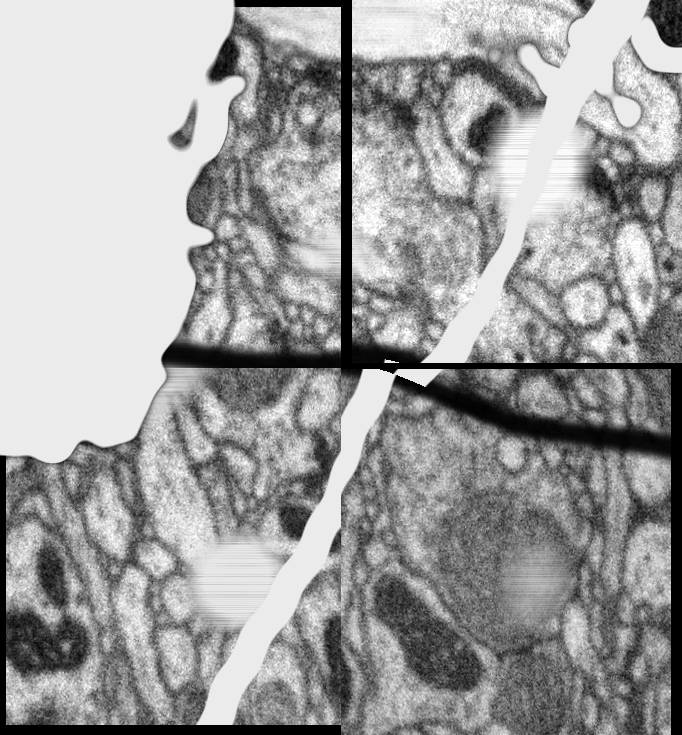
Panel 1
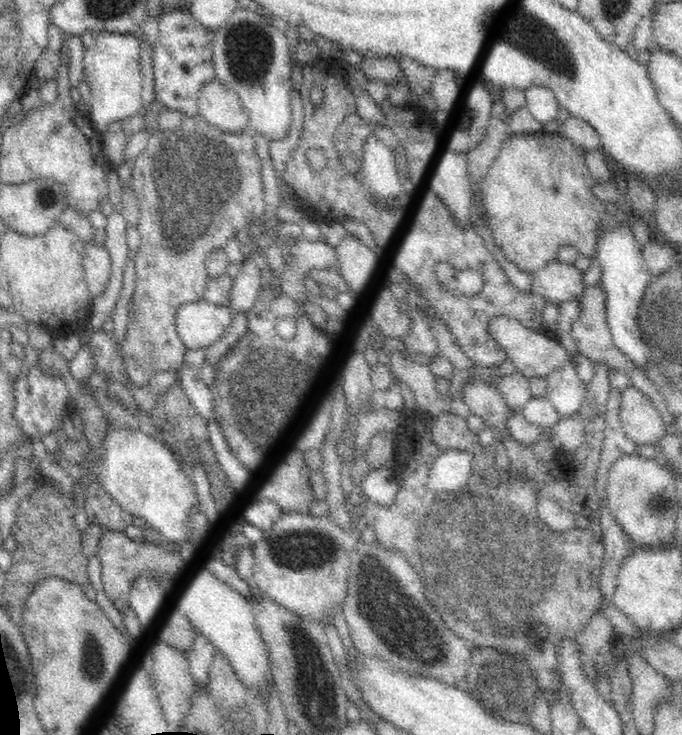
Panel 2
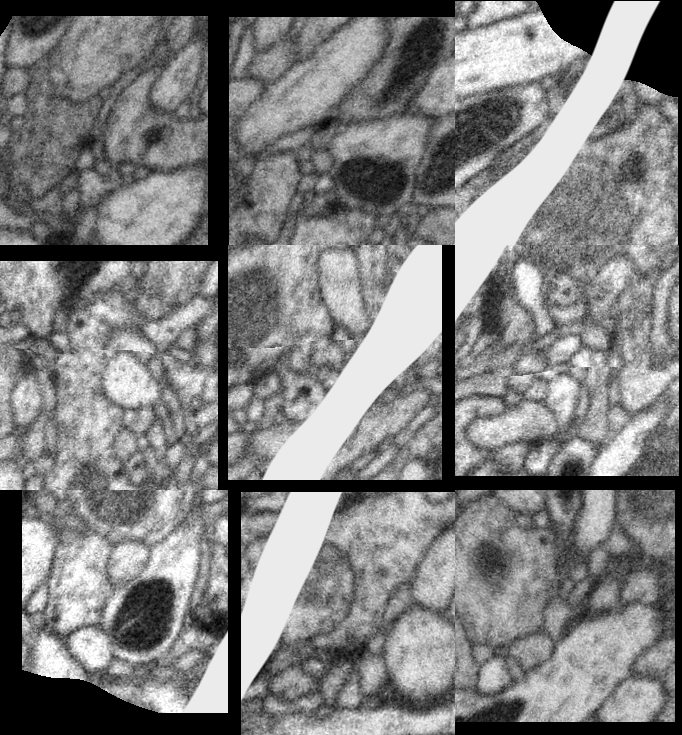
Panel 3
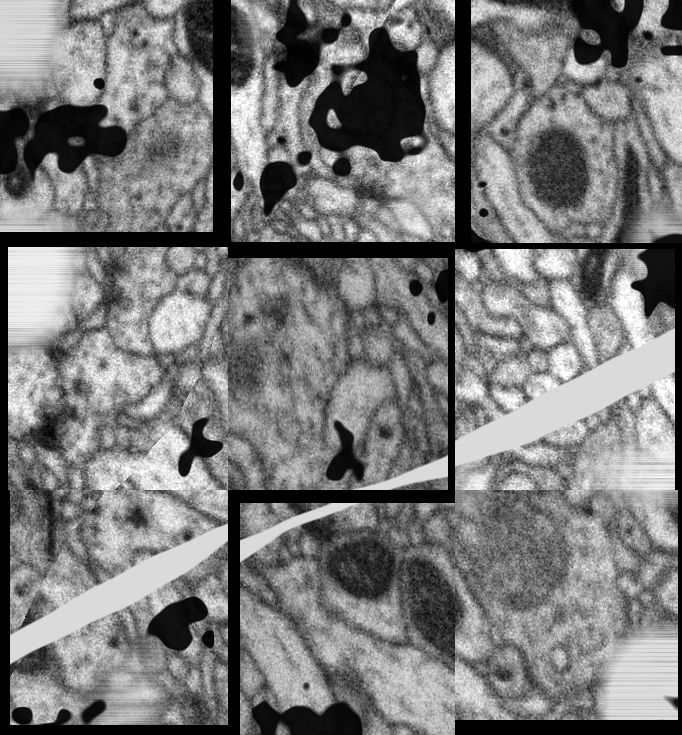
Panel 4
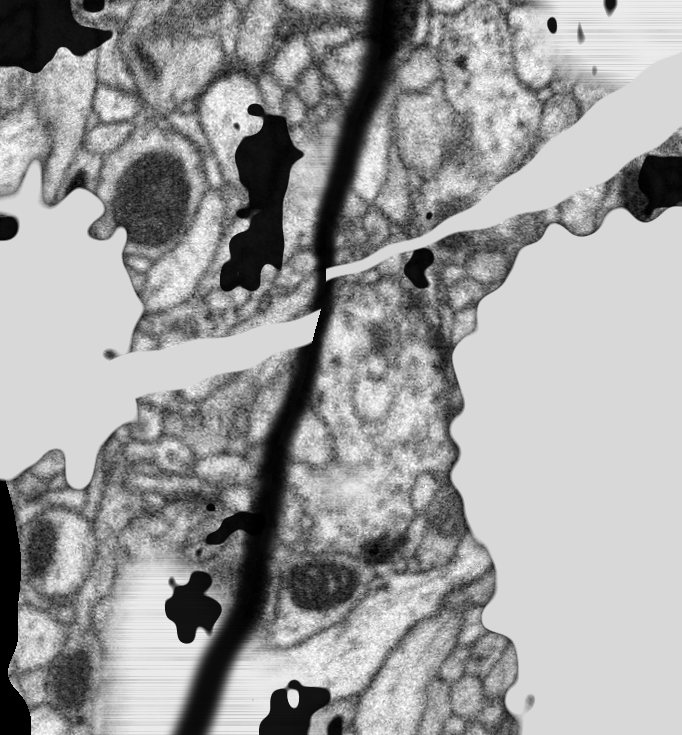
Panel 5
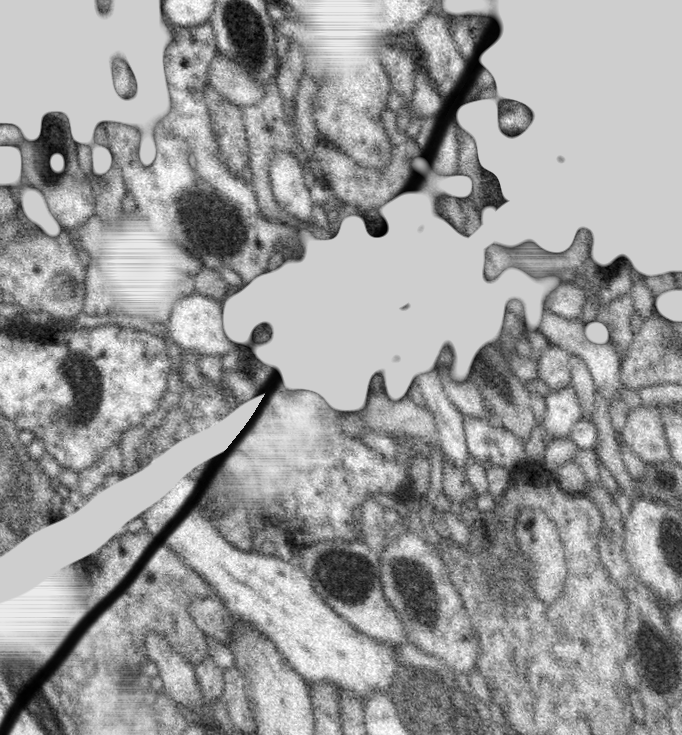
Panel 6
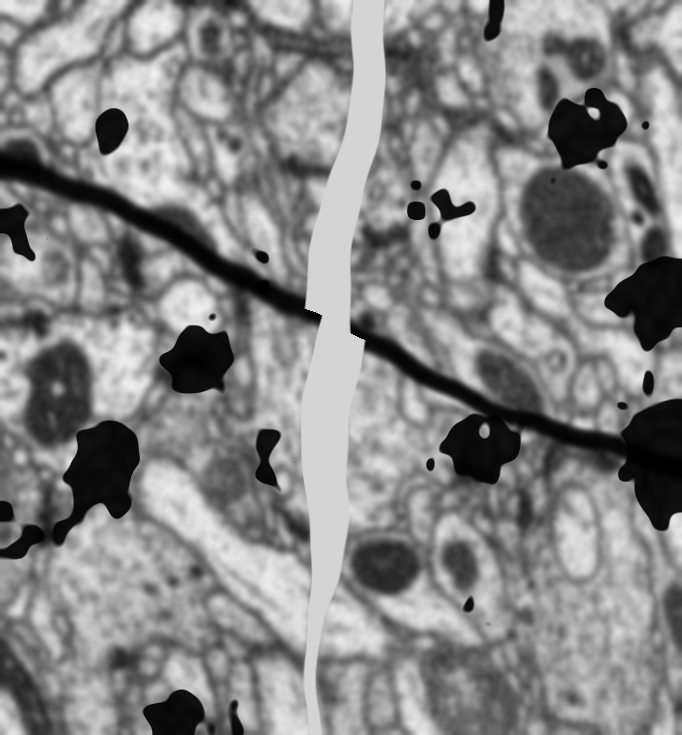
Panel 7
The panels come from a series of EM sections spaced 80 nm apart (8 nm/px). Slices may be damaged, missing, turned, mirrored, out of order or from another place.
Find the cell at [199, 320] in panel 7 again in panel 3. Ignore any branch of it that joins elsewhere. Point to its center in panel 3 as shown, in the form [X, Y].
[127, 382]

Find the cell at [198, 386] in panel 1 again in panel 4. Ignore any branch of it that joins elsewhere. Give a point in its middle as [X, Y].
[267, 309]

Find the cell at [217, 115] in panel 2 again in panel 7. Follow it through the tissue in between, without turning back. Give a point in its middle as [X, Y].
[206, 92]

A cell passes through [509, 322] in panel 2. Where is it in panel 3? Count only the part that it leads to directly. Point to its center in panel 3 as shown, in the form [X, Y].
[531, 418]

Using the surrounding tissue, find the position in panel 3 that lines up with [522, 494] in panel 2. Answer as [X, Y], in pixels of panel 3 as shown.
[589, 281]

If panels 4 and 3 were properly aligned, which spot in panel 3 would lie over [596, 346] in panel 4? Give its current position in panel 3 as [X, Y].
[588, 418]

